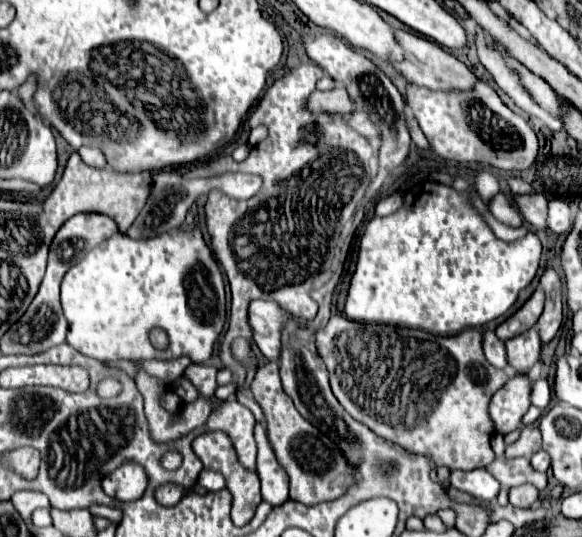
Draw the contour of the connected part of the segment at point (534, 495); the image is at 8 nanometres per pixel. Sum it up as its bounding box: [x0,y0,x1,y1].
[510,484,538,508]

